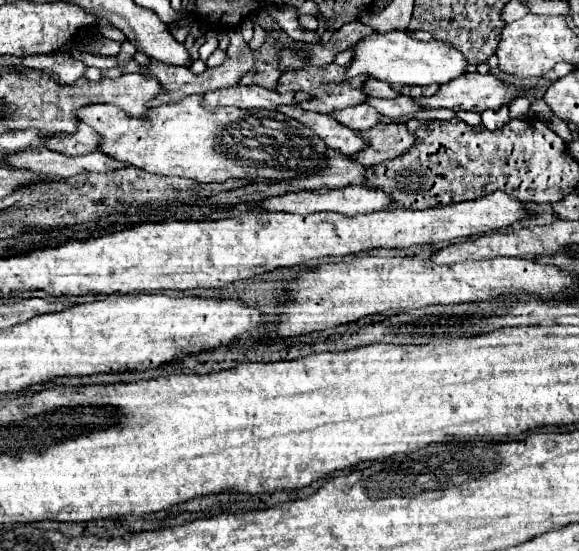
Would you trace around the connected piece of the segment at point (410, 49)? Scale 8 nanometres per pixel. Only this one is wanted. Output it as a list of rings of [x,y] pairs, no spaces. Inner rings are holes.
[[[392,30],[386,34],[370,34],[362,38],[352,56],[352,64],[346,72],[348,78],[358,76],[358,74],[368,74],[376,80],[384,82],[396,82],[396,84],[406,84],[406,86],[428,86],[428,84],[446,84],[454,78],[466,76],[468,60],[460,50],[450,50],[442,46],[440,42],[416,42],[412,40],[406,32]]]

